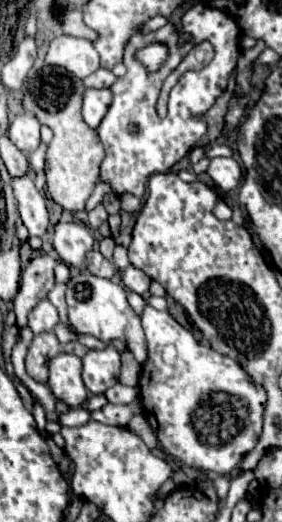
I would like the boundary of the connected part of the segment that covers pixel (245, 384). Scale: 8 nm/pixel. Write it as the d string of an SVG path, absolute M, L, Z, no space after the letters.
M146 306L142 312L142 326L148 342L148 360L142 366L142 384L138 386L138 390L144 416L154 428L160 446L190 468L200 468L222 476L230 474L240 464L240 460L250 450L254 450L262 434L266 390L260 384L252 382L252 378L248 378L238 362L232 362L232 358L222 356L210 346L196 342L196 338L168 312L158 312Z

